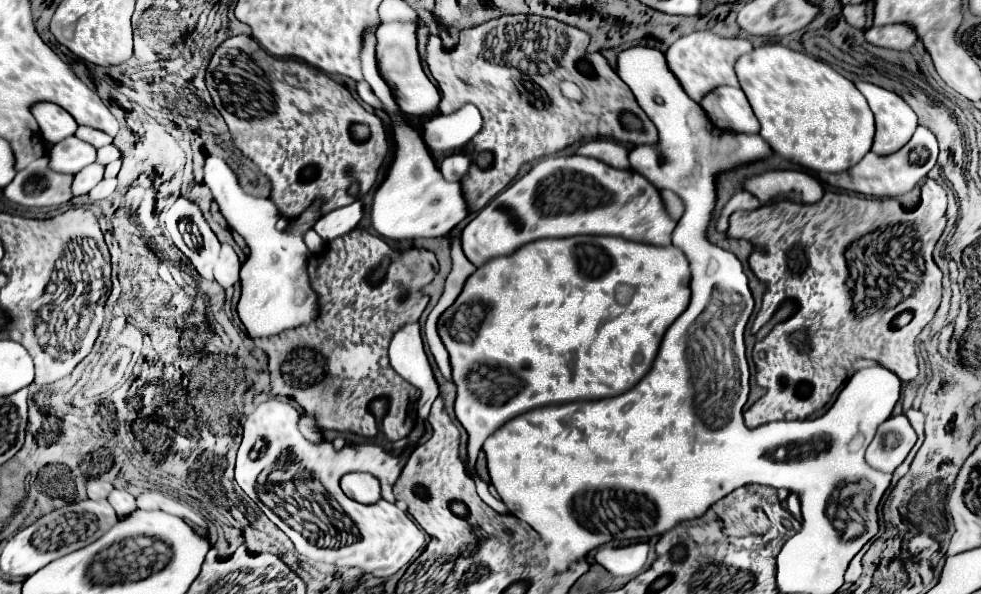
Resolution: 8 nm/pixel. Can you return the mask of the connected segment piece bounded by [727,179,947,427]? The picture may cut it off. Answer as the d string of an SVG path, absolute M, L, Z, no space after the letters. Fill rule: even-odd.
M927 179L923 183L921 201L913 209L901 207L897 199L861 199L861 197L827 191L827 195L813 205L777 201L773 203L773 209L771 205L763 205L751 213L737 211L731 215L729 219L731 225L727 235L733 239L745 239L753 243L749 265L755 277L765 285L763 303L751 325L751 333L759 335L759 331L769 325L769 333L765 337L757 337L753 349L753 361L757 367L755 379L759 387L765 389L765 395L743 413L747 427L759 427L763 423L781 421L781 419L807 419L809 415L823 409L831 401L835 391L843 385L849 365L861 357L883 363L901 381L911 381L917 377L919 369L915 355L915 337L931 321L941 301L941 269L935 265L931 253L947 223L945 217L947 193L943 191L945 189L937 181ZM891 225L899 225L899 229L895 229L895 237L899 231L899 239L903 243L903 251L899 249L895 251L895 265L893 261L887 261L891 265L883 263L883 277L875 277L873 273L879 271L869 271L869 267L865 267L863 271L861 269L853 271L845 257L847 247L857 237ZM915 241L919 241L921 245L919 251L925 259L925 275L917 285L917 289L915 289ZM903 311L911 311L913 321L907 327L897 329L891 325L891 321Z

